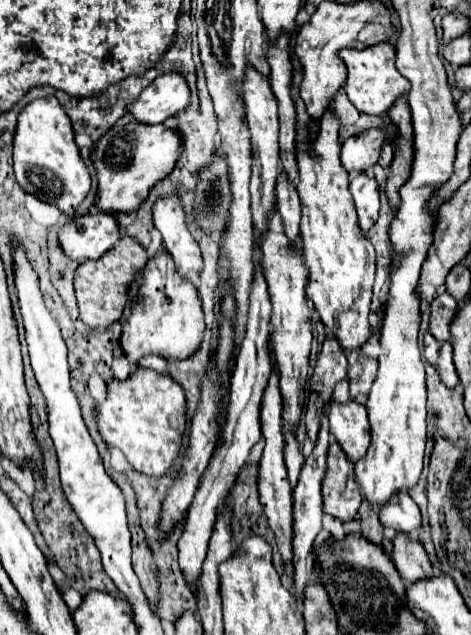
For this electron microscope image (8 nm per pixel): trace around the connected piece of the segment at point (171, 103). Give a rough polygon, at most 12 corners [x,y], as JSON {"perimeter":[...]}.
{"perimeter":[[158,75],[126,107],[138,123],[156,125],[190,103],[186,79]]}

